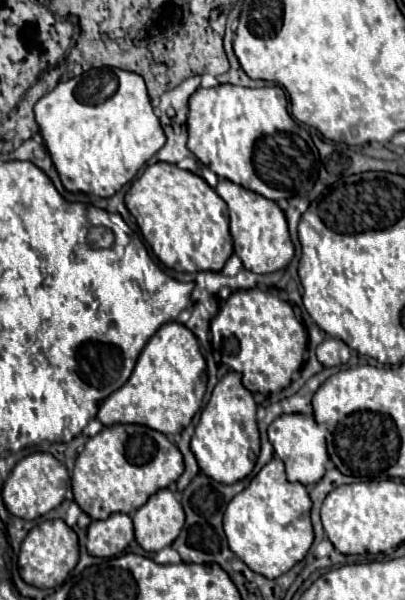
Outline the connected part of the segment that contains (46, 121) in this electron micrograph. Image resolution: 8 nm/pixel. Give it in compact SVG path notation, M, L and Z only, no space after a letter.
M120 68L88 70L82 76L60 82L50 94L36 102L34 114L40 126L40 136L52 156L56 172L60 174L64 188L74 194L84 192L100 198L114 196L166 142L164 130L154 116L144 78Z

